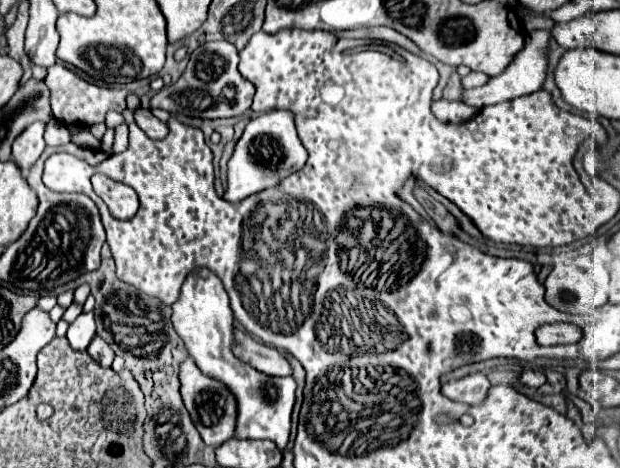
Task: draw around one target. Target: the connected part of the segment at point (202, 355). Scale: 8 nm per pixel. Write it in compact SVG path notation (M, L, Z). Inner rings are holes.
M199 267L185 277L181 295L173 303L171 321L179 337L185 341L185 347L189 355L195 359L197 367L205 375L223 381L237 397L239 417L237 417L235 437L237 439L269 439L277 445L277 449L283 451L289 441L291 411L295 405L297 383L293 377L273 379L269 375L261 375L259 371L253 371L253 367L239 363L239 359L231 353L235 321L233 321L229 297L223 289L223 283L211 269Z

